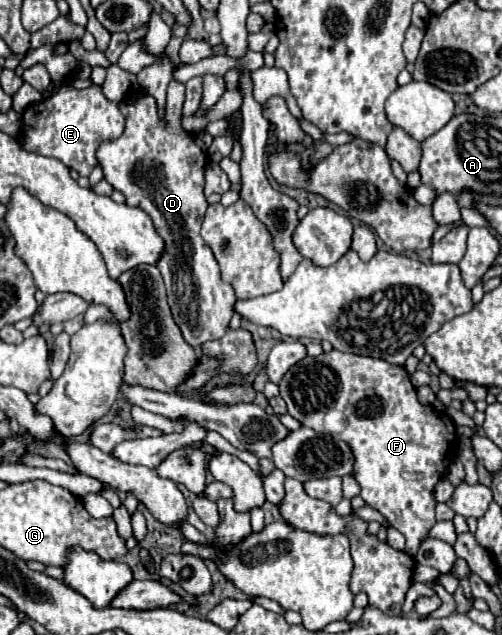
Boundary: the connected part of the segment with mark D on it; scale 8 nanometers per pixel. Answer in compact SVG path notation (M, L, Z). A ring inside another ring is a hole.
M174 80L168 86L166 122L158 118L156 100L150 94L140 92L120 102L120 110L126 116L126 130L116 142L100 144L98 162L104 170L104 178L126 196L126 204L138 206L152 216L166 244L164 258L160 258L156 266L166 284L168 304L184 340L200 348L200 344L224 336L234 314L236 294L232 286L220 278L218 262L210 246L200 238L200 224L208 208L204 196L204 166L208 154L204 154L194 144L194 138L180 128L182 104L184 84Z

